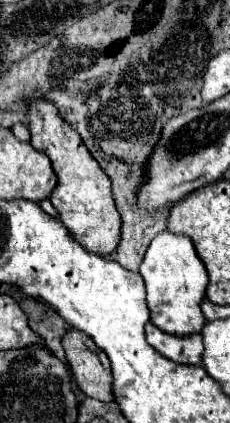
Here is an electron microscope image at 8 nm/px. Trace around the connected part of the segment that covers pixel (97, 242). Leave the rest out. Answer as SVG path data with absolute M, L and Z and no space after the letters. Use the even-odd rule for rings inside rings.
M28 97L28 131L32 137L32 145L46 153L54 165L54 173L58 177L58 185L54 187L50 201L60 215L64 227L68 227L70 235L86 249L96 255L108 255L116 249L120 241L120 215L112 201L110 179L96 165L96 159L88 153L80 135L68 125L56 105L42 97Z

